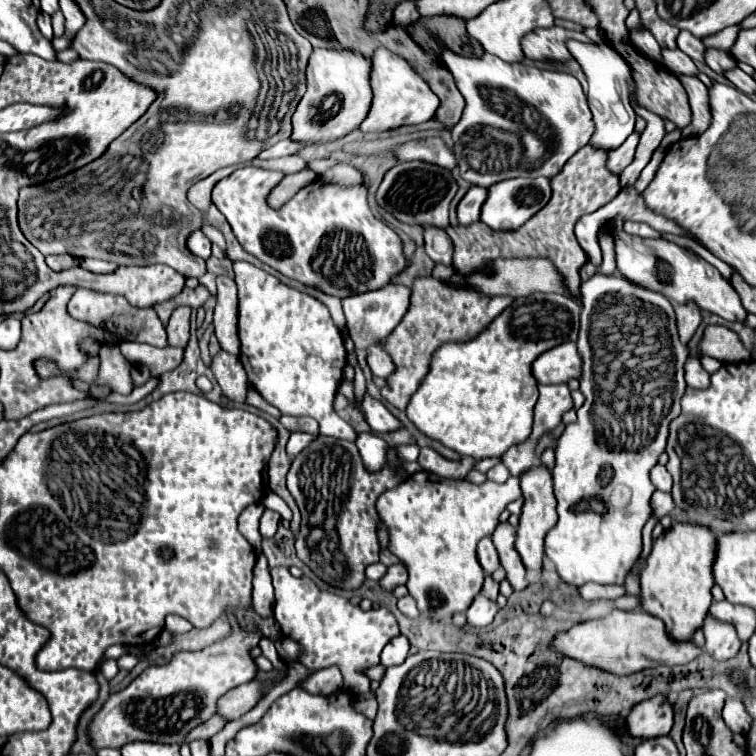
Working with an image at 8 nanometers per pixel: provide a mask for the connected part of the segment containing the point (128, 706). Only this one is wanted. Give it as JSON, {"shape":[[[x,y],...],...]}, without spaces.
{"shape":[[[233,612],[225,614],[233,630],[227,638],[197,650],[177,652],[171,662],[163,666],[149,666],[125,690],[111,694],[103,710],[91,722],[91,744],[99,748],[121,748],[133,740],[183,744],[185,736],[217,712],[217,700],[231,688],[249,682],[257,674],[257,664],[251,658],[251,649],[258,645],[259,631],[243,632]]]}

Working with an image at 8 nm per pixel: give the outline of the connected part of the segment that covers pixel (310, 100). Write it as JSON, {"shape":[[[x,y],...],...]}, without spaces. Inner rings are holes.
{"shape":[[[317,48],[313,50],[307,66],[307,92],[303,94],[293,114],[293,140],[305,144],[319,144],[337,140],[351,130],[359,128],[365,120],[373,92],[369,84],[371,58],[353,50]]]}

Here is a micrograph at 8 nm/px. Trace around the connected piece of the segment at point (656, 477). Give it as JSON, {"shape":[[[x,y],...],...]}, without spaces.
{"shape":[[[657,464],[653,470],[651,470],[651,480],[653,484],[657,486],[657,490],[661,492],[671,492],[671,486],[673,486],[673,478],[669,474],[669,470],[661,464]]]}

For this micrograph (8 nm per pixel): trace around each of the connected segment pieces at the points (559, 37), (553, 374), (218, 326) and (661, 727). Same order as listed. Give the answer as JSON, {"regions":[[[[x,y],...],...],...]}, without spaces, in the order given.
{"regions":[[[[561,26],[551,28],[535,28],[523,38],[523,52],[530,60],[573,60],[571,52],[567,50],[567,40],[579,40],[595,44],[591,38],[587,38],[583,32],[565,30]]],[[[567,342],[543,352],[533,362],[533,374],[539,384],[563,384],[581,376],[581,364],[575,342]]],[[[221,276],[221,278],[217,278],[217,288],[217,302],[212,322],[215,326],[215,334],[217,334],[223,350],[240,354],[237,284],[231,278]]],[[[653,696],[639,702],[627,716],[627,728],[631,736],[639,738],[669,734],[673,728],[673,704],[667,696]]]]}

